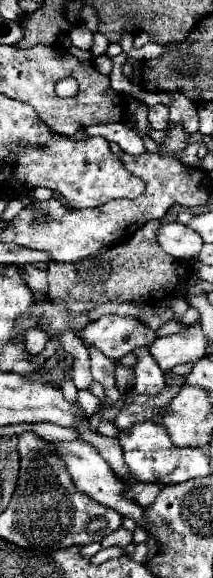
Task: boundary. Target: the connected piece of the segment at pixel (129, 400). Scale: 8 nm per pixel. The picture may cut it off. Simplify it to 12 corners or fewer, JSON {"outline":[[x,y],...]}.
{"outline":[[164,372],[166,388],[156,396],[128,390],[114,418],[118,430],[146,420],[160,424],[162,410],[186,384]]}

